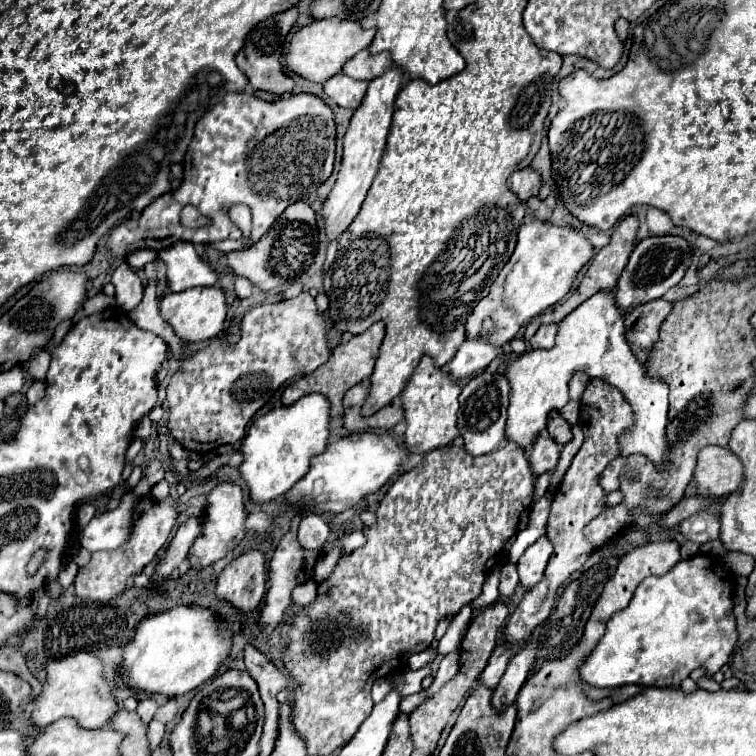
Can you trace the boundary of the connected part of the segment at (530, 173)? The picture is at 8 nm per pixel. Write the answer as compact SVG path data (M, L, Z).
M523 168L517 170L509 176L509 188L521 198L521 200L529 200L531 196L539 194L541 188L541 176L537 174L537 170L533 168Z

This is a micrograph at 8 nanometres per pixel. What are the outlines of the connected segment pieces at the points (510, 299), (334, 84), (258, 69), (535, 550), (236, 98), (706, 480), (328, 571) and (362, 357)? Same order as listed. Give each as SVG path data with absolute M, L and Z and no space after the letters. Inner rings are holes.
M537 218L525 220L519 228L513 256L499 272L489 294L467 318L467 338L475 338L481 332L481 320L485 316L491 316L495 322L495 332L489 336L489 342L495 346L511 342L521 326L529 324L535 316L543 314L549 306L559 302L569 292L575 274L585 262L591 260L593 254L595 248L591 242L573 226L557 226L553 222L543 222Z
M339 72L323 84L323 90L341 108L355 110L355 106L359 106L361 98L367 92L367 84L369 82L365 82L365 80L355 80L351 76Z
M297 8L259 22L259 26L255 26L251 30L251 34L249 34L245 46L241 48L241 52L237 52L235 62L245 72L245 76L249 78L249 84L251 84L253 90L285 94L285 92L291 92L295 88L295 80L291 76L287 76L283 72L283 66L281 66L281 52L283 52L287 34L291 32L295 22L297 22Z
M541 536L537 542L533 542L523 556L517 562L517 572L519 572L519 580L523 586L533 588L541 578L543 578L543 570L547 566L547 560L553 552L553 546L549 542L547 536Z
M241 92L241 94L227 94L217 106L213 106L209 112L203 114L203 118L195 126L195 138L189 144L189 150L183 160L183 184L177 192L165 194L157 198L153 204L149 204L139 220L127 220L119 224L109 240L107 248L117 256L127 256L133 250L151 248L151 250L163 250L169 244L189 240L189 242L203 242L213 244L225 238L241 240L241 230L223 214L223 206L229 204L245 204L251 208L253 214L253 232L251 242L259 242L267 230L273 226L273 222L285 212L287 206L293 202L303 200L307 194L315 192L333 172L335 162L335 116L333 110L315 94L293 94L285 96L273 102L265 102L253 92ZM193 204L197 210L203 210L203 214L211 220L207 228L183 228L179 222L179 214L183 206Z
M705 446L697 456L693 478L697 482L697 494L729 496L743 484L745 470L741 460L731 454L729 448Z
M333 548L333 550L325 552L325 554L321 554L319 560L317 560L317 564L315 564L313 580L315 580L317 584L321 584L323 580L327 580L327 578L333 574L339 558L341 558L341 550L339 550L339 548Z
M375 322L363 334L357 334L349 342L339 344L337 348L333 348L333 354L325 364L321 364L317 370L313 370L311 374L299 378L297 382L293 382L293 384L289 384L285 388L285 392L281 396L283 404L289 406L289 404L293 404L295 400L299 400L305 394L319 392L319 394L329 398L331 416L341 416L343 414L343 404L341 402L343 402L345 392L373 374L373 366L375 366L375 360L377 360L377 350L379 350L379 346L383 342L383 336L385 336L385 322Z

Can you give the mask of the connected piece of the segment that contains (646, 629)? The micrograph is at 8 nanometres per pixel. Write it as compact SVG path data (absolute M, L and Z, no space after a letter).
M703 554L681 560L665 576L645 578L629 606L607 622L605 636L581 668L581 678L595 688L623 684L669 688L679 686L697 668L713 676L729 660L739 638L733 616L733 588L735 576Z

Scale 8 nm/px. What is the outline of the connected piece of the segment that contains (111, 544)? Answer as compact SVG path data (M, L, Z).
M137 494L123 496L119 508L95 516L79 534L79 542L89 552L113 552L127 544L133 532L133 510L137 506Z

